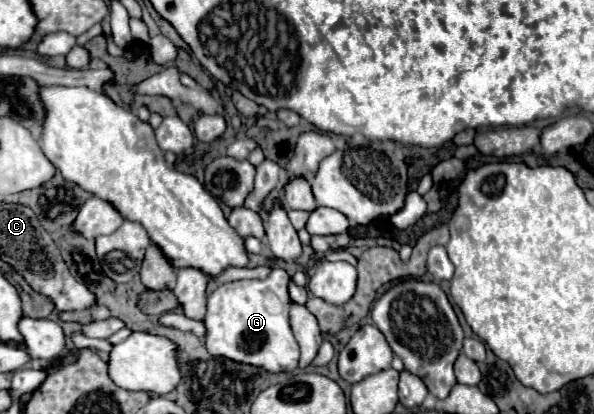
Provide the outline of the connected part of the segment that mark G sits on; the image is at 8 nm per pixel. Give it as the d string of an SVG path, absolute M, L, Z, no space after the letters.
M274 268L266 280L236 280L222 284L208 298L206 348L212 356L224 356L238 364L264 368L266 372L292 372L298 368L300 346L292 336L288 308L290 276L282 268Z

